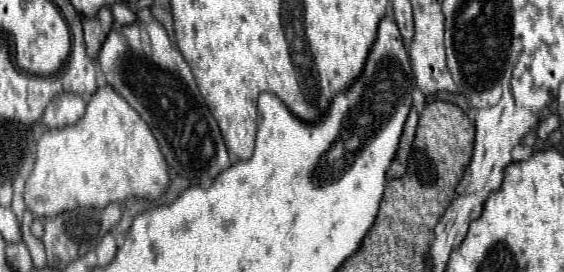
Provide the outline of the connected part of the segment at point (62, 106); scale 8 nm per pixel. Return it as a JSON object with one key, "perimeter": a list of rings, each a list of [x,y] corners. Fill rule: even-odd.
{"perimeter":[[[67,93],[57,95],[45,109],[41,123],[49,129],[59,129],[67,125],[75,125],[85,113],[85,101],[79,95]]]}

